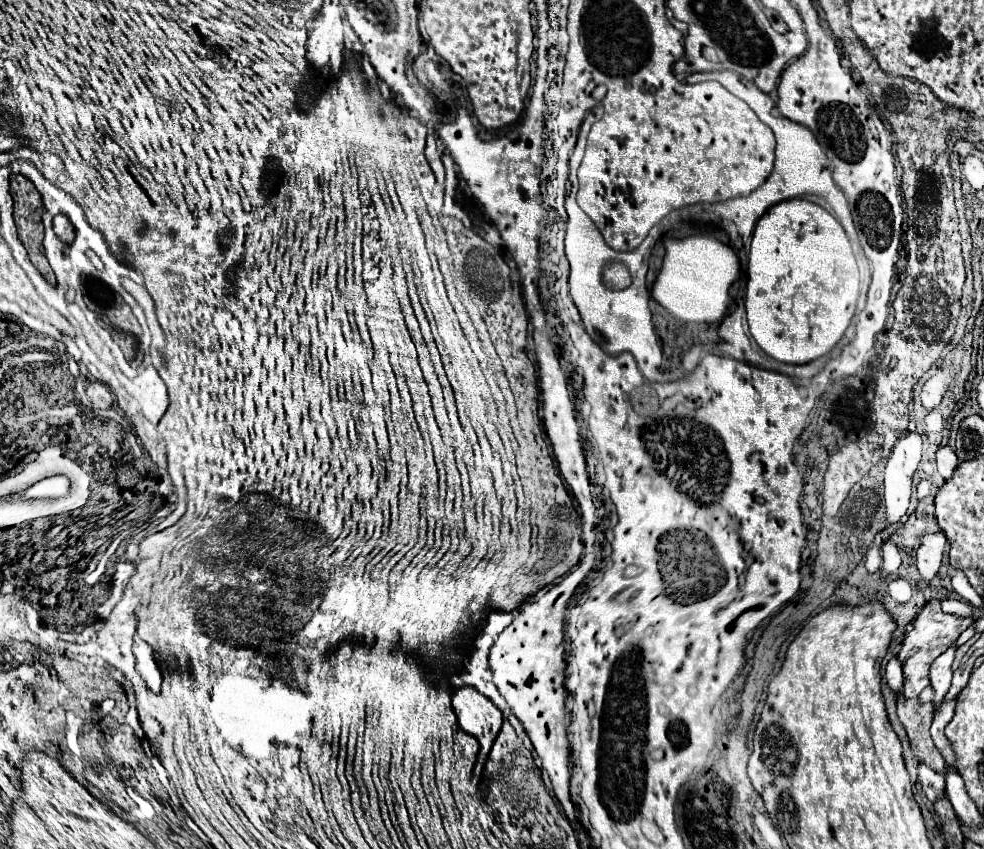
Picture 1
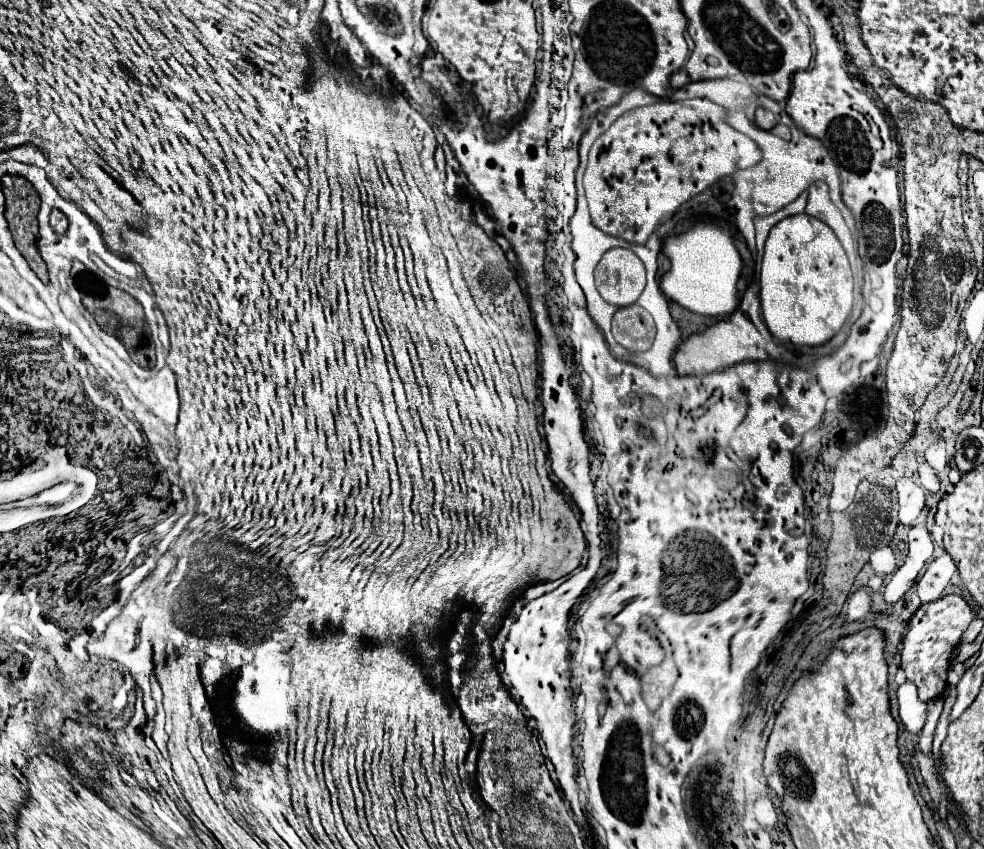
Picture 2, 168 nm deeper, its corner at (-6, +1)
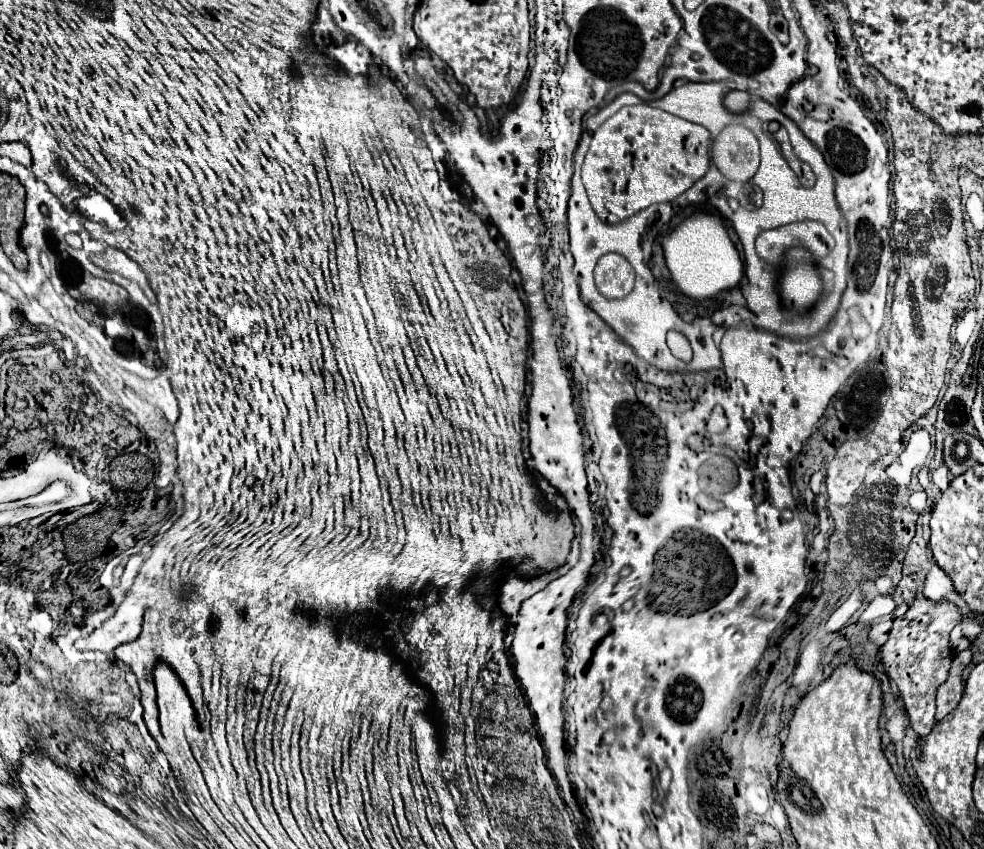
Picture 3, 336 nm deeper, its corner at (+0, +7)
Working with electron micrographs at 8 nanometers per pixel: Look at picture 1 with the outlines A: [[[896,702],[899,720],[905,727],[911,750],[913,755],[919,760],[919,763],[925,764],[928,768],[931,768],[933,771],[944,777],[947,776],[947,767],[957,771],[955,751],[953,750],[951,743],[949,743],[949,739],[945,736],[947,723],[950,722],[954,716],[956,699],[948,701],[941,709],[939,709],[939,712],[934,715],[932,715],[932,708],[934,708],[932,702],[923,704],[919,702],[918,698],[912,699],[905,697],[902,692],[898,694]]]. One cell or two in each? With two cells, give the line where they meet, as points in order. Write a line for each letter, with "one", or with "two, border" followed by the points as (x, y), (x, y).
A: two, border (933, 715), (931, 717), (929, 733), (936, 749), (948, 766)

